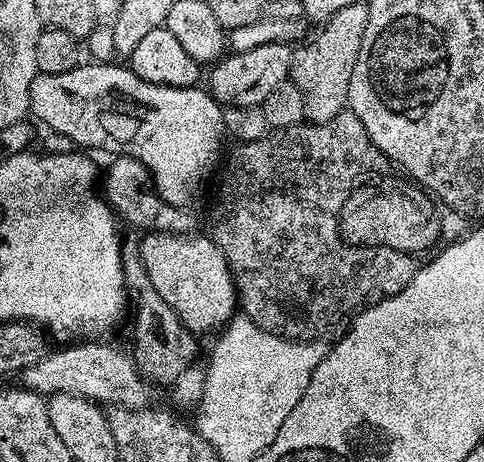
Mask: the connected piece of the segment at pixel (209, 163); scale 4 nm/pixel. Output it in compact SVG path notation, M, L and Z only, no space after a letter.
M95 62L92 66L80 64L73 67L69 72L57 72L56 74L36 74L33 84L29 88L29 114L32 119L40 118L47 126L52 126L57 133L63 138L68 138L71 142L76 142L76 147L91 150L108 150L108 155L122 156L125 158L136 158L141 160L141 164L147 166L148 172L151 173L151 182L155 193L169 204L174 206L190 207L191 201L198 196L203 190L203 185L211 178L211 173L215 170L215 165L220 165L221 154L219 158L219 149L223 146L225 131L223 129L223 112L224 107L211 97L206 89L199 90L195 86L162 86L161 84L149 84L141 80L126 65L123 66L102 66L101 63Z

